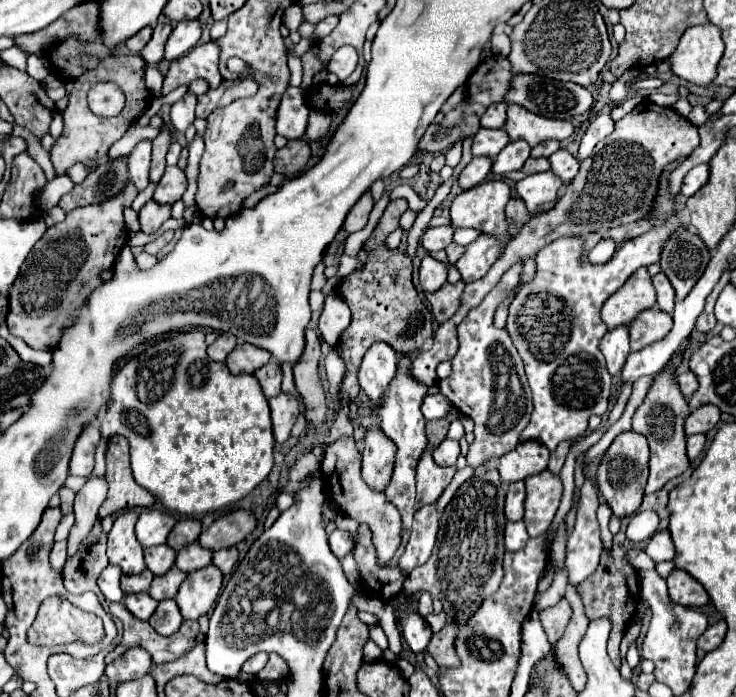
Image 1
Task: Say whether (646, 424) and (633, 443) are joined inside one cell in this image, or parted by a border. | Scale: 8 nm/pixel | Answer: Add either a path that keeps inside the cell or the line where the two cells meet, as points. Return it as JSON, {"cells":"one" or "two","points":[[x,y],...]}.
{"cells":"two","points":[[632,431],[643,434],[646,437],[646,440],[648,441],[649,476],[647,479],[646,487],[644,488],[645,494]]}

